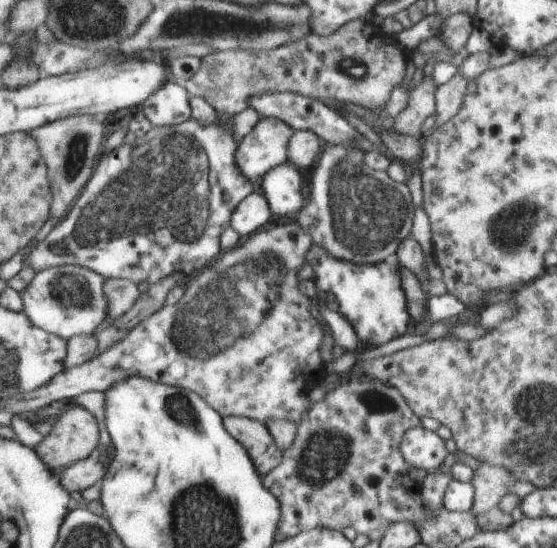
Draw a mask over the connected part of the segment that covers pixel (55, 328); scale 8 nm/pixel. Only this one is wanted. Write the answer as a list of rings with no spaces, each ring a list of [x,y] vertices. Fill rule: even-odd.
[[[61,265],[43,269],[36,273],[27,290],[21,293],[24,313],[33,324],[66,341],[80,334],[96,334],[106,325],[108,318],[105,282],[103,274],[81,265]]]

